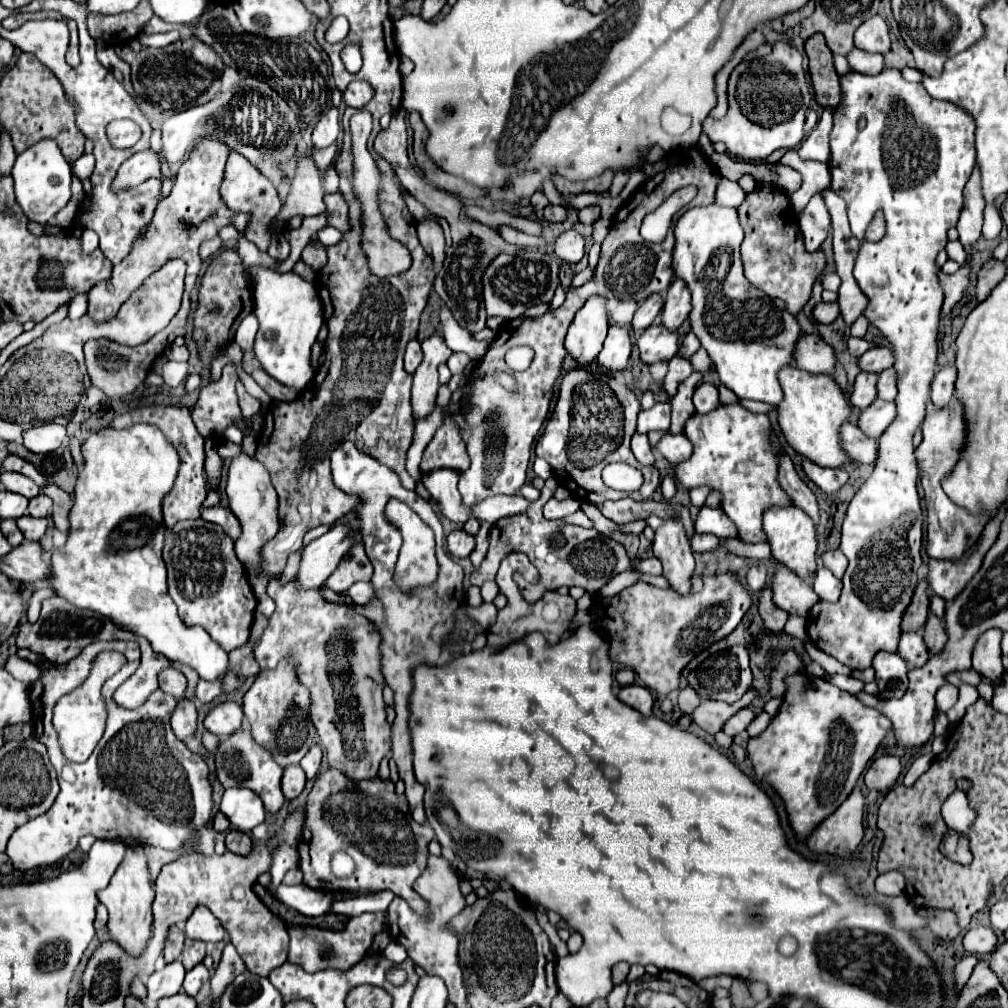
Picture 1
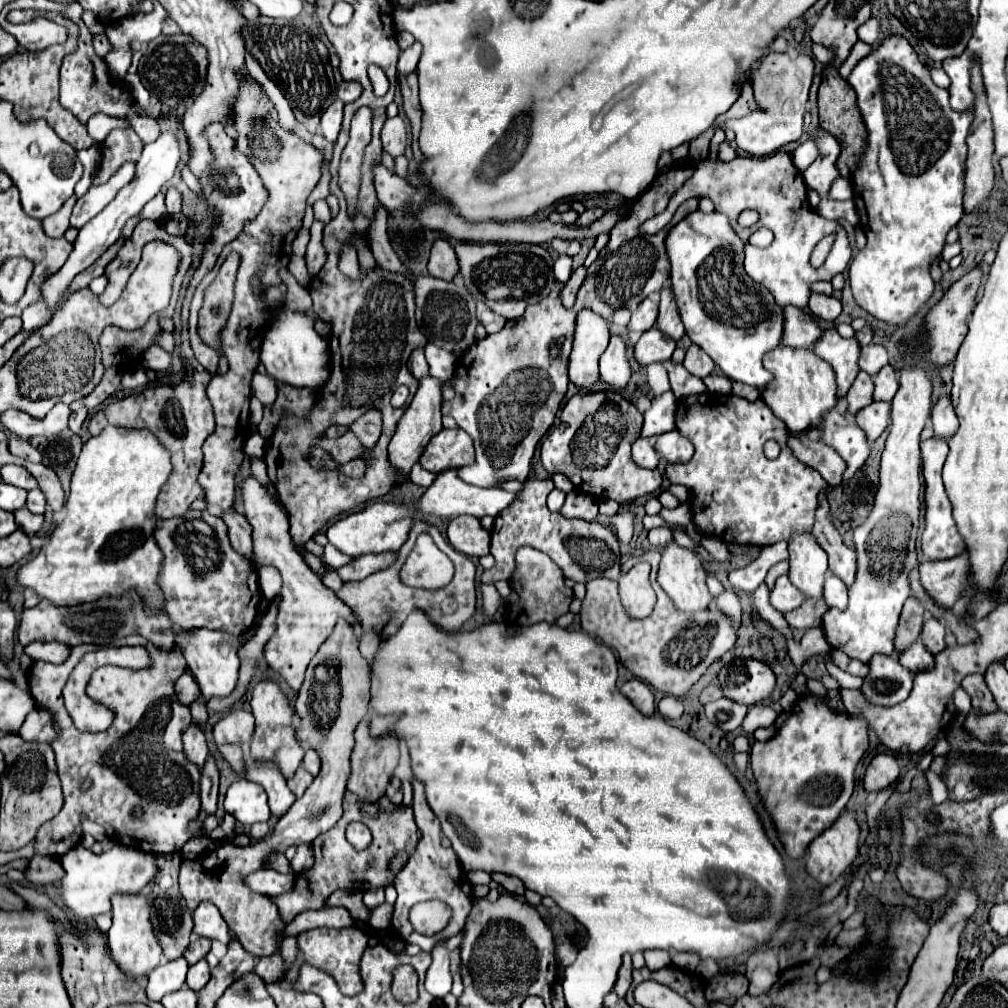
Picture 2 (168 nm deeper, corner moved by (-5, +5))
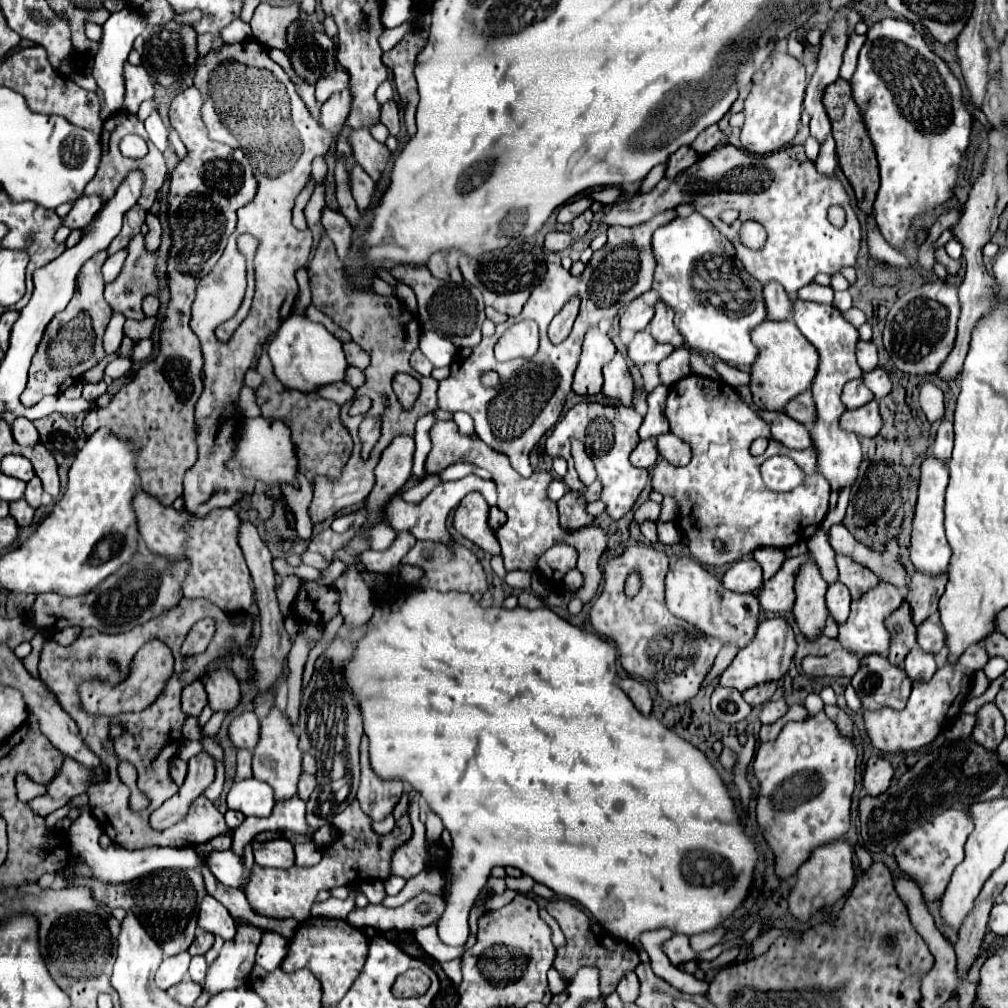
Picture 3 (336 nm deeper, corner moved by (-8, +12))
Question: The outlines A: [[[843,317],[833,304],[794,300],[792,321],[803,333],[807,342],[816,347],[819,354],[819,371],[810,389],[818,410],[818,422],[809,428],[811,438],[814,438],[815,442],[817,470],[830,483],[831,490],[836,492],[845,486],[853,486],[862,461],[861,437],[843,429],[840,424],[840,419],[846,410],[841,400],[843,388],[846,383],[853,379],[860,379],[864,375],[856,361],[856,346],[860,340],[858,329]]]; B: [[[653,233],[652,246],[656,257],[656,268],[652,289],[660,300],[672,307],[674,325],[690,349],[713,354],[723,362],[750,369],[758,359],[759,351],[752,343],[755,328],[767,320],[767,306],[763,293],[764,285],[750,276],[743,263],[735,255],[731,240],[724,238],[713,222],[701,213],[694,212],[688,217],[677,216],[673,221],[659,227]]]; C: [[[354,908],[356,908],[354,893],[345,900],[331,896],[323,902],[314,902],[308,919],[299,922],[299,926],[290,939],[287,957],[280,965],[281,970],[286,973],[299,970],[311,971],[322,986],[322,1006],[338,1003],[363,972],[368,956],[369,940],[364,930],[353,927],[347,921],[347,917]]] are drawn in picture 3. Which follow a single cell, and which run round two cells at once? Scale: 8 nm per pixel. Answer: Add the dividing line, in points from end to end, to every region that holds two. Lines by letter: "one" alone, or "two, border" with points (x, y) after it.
A: one
B: one
C: two, border (310, 916), (343, 918), (346, 920)

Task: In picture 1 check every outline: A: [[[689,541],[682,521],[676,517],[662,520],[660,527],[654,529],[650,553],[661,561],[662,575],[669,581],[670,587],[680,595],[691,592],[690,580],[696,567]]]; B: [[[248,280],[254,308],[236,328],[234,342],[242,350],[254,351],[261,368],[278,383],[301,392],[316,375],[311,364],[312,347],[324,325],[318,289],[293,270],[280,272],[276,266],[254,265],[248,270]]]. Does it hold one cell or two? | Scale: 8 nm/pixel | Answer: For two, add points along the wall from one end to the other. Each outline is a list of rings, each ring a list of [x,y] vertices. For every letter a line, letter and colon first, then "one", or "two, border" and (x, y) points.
A: one
B: two, border (252, 312), (257, 319), (258, 325), (252, 349)

